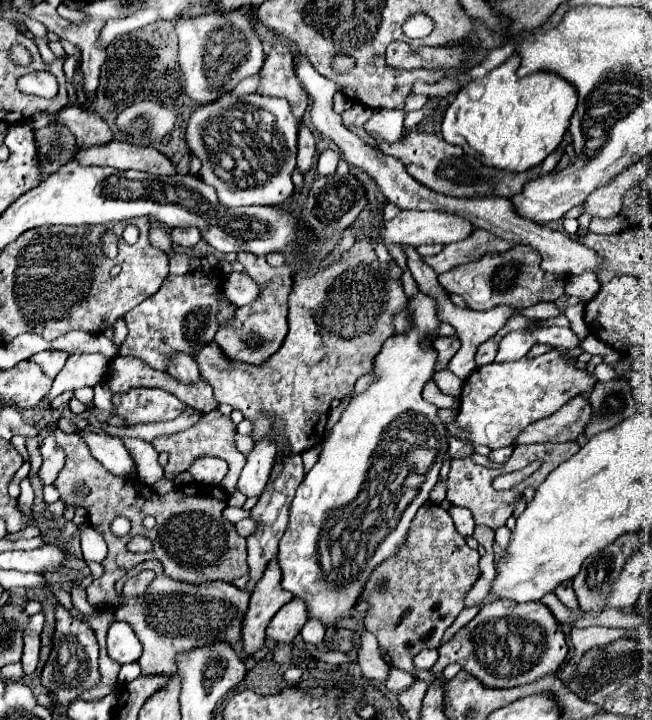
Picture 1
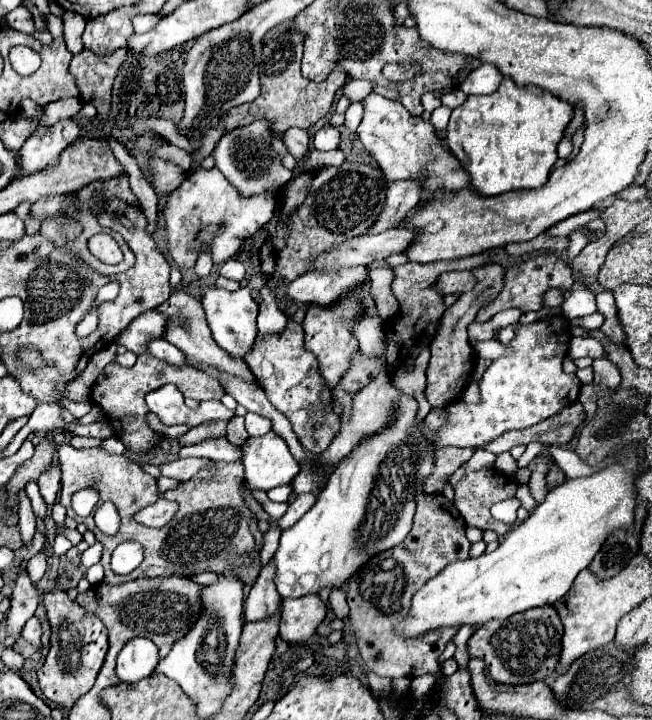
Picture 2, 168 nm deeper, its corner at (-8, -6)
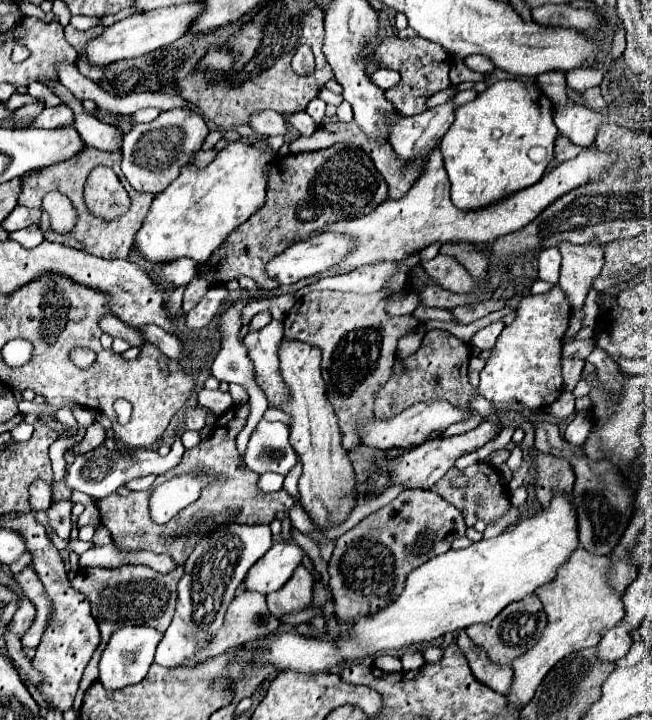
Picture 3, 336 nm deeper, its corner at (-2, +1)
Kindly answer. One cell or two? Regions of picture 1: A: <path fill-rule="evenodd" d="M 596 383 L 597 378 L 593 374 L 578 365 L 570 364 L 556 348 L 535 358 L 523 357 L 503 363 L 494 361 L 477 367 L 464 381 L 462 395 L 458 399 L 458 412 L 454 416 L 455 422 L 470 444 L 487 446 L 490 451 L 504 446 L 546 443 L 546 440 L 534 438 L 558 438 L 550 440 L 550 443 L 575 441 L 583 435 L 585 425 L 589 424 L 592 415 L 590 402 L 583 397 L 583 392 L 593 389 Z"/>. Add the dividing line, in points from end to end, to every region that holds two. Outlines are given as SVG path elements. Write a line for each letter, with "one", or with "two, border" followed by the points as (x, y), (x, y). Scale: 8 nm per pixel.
A: two, border (582, 395), (575, 395), (546, 417), (529, 423), (515, 437), (515, 444)

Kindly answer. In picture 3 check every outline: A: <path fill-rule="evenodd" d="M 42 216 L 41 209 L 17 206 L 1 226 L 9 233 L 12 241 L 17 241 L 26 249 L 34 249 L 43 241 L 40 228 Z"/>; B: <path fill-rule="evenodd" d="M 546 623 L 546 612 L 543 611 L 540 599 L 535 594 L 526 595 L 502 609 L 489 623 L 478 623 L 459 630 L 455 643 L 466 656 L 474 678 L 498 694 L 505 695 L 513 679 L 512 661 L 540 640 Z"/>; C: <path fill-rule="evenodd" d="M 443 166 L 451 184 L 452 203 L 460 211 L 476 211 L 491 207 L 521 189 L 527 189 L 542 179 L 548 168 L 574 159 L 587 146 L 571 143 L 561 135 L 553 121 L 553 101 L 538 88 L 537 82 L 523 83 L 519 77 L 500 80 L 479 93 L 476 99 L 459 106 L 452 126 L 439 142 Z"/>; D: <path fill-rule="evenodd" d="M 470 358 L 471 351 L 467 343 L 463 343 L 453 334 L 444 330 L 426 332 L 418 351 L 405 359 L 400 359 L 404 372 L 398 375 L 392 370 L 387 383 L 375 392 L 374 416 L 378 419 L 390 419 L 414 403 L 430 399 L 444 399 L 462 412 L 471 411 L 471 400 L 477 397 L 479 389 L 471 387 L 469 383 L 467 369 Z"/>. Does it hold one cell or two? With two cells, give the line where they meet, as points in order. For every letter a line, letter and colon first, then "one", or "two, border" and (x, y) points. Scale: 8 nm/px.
A: two, border (39, 227), (31, 225), (9, 233)
B: two, border (465, 630), (469, 638), (479, 645), (494, 663), (510, 665)
C: two, border (559, 134), (553, 142), (553, 156), (548, 164), (549, 167)
D: one

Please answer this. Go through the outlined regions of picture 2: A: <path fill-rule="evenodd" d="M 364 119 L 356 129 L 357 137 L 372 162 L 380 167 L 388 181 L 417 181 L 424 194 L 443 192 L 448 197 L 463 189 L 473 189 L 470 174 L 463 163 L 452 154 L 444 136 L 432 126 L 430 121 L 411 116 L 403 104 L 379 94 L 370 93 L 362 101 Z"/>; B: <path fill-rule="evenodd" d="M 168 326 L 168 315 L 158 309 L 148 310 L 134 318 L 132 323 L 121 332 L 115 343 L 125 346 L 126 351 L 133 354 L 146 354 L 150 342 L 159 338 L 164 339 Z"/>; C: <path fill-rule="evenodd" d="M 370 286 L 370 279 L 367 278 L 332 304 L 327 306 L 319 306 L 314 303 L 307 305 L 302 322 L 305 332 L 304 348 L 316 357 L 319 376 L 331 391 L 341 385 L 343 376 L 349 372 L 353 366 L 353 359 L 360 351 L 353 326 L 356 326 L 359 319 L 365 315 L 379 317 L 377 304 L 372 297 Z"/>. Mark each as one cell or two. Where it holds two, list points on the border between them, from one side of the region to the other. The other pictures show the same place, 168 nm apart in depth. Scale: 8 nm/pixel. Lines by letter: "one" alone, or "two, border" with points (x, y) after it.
A: one
B: one
C: one

